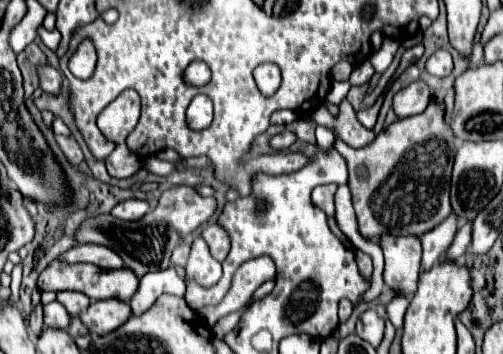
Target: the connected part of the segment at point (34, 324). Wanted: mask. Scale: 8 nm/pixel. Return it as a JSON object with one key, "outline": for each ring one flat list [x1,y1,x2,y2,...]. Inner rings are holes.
{"outline":[[42,304,34,306,34,310,32,310,30,318,28,318,28,326,30,326,30,330,32,330,36,336,38,336,40,330,44,328,44,324,42,324]]}

